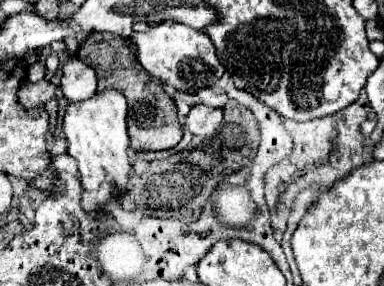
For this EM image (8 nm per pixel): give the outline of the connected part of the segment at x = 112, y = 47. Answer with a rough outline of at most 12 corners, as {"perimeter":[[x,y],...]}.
{"perimeter":[[92,32],[78,58],[128,100],[136,152],[182,140],[174,100],[128,40]]}

